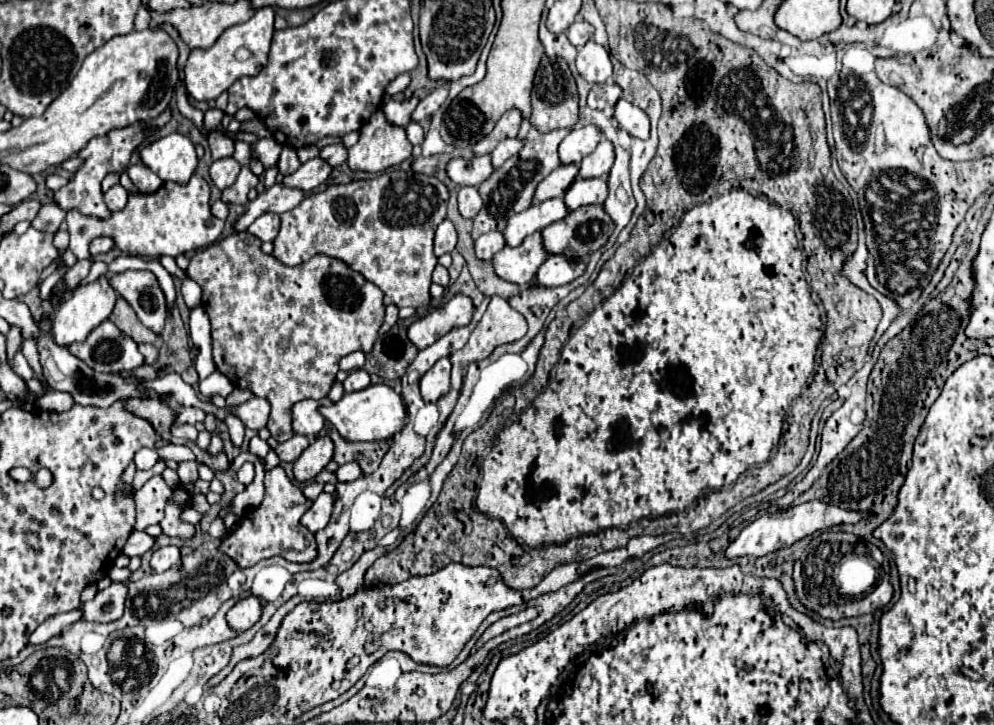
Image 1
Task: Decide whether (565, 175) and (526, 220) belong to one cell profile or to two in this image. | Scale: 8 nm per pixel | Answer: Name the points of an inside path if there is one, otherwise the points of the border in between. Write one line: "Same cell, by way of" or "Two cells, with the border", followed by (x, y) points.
Two cells, with the border (533, 203), (542, 203), (543, 201), (547, 201), (547, 199), (564, 198)

